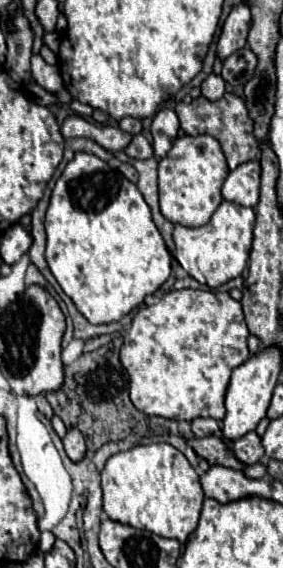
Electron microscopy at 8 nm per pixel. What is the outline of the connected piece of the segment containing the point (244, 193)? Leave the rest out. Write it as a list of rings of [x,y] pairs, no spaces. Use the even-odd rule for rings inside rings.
[[[251,160],[229,172],[223,184],[223,200],[235,202],[241,206],[255,206],[259,200],[261,170],[259,162]]]

